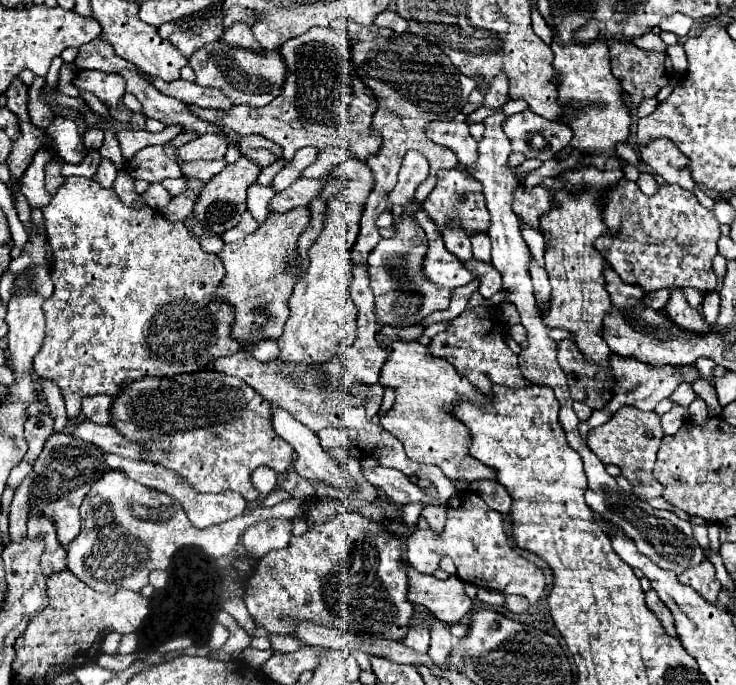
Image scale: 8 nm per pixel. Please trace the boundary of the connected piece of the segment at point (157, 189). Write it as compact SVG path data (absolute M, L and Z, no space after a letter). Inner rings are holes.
M160 183L150 185L148 191L146 191L142 197L144 197L144 201L146 201L152 209L162 209L162 207L166 207L166 205L170 203L170 199L172 199L172 195L170 195Z

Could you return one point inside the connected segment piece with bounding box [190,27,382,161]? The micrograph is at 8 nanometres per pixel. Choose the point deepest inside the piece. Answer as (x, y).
(323, 102)

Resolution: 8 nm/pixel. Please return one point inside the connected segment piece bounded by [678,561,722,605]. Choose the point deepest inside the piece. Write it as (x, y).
(701, 578)

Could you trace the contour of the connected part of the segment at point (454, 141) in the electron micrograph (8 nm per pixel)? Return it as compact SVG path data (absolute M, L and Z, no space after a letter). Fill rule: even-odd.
M432 121L432 123L428 123L424 133L434 143L452 149L456 153L458 161L464 167L474 167L476 165L476 141L468 133L468 125L466 123Z

